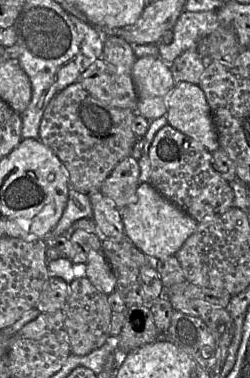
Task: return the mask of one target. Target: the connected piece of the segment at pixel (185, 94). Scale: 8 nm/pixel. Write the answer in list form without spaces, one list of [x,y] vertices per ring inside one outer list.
[[[198,84],[175,85],[166,113],[168,124],[202,144],[213,153],[220,148],[218,133],[206,96]]]

